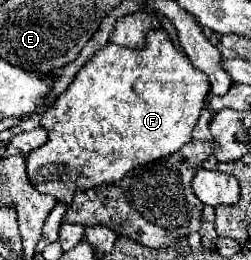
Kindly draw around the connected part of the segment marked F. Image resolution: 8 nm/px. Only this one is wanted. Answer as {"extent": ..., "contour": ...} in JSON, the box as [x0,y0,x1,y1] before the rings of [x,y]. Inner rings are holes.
{"extent":[26,29,210,203],"contour":[[[156,29],[152,33],[148,33],[146,37],[146,47],[136,51],[136,49],[126,49],[126,47],[120,47],[120,45],[114,45],[114,43],[108,43],[104,49],[98,49],[94,53],[94,57],[78,71],[78,75],[74,77],[74,81],[68,85],[68,89],[56,99],[56,103],[52,107],[46,109],[46,113],[42,115],[42,127],[48,131],[48,143],[34,149],[32,153],[28,153],[26,157],[26,173],[28,173],[28,179],[30,183],[40,191],[40,193],[48,193],[52,197],[56,197],[58,201],[62,203],[72,203],[72,195],[76,189],[88,189],[88,187],[100,187],[100,185],[110,185],[110,183],[120,183],[120,179],[136,169],[138,165],[148,165],[148,163],[154,163],[162,157],[168,157],[172,153],[176,153],[178,149],[182,149],[184,145],[188,145],[192,141],[192,129],[198,121],[198,115],[204,107],[204,97],[206,93],[210,91],[210,85],[208,85],[208,77],[204,77],[202,71],[198,71],[196,67],[190,65],[188,57],[184,57],[180,51],[174,49],[170,37],[166,35],[164,29]]]}

